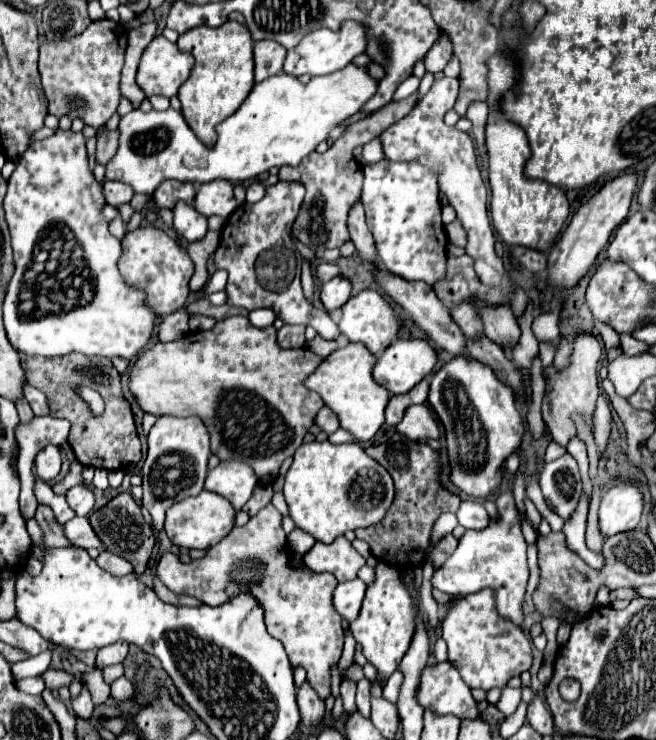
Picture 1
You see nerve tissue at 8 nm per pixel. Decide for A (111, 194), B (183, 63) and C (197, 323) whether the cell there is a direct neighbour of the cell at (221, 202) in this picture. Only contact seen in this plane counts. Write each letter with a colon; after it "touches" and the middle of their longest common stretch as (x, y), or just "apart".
A: apart
B: apart
C: apart

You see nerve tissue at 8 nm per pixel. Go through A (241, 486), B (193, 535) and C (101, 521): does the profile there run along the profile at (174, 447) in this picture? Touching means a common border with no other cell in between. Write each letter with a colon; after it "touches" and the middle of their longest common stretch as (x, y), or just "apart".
A: touches (205, 478)
B: touches (179, 502)
C: touches (153, 534)

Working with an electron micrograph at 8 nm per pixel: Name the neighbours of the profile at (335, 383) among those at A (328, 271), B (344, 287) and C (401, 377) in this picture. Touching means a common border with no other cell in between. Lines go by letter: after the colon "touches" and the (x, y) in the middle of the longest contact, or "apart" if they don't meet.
A: apart
B: apart
C: touches (376, 381)

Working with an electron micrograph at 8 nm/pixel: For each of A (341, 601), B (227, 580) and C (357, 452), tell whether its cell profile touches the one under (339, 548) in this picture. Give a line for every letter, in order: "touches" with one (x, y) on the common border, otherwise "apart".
A: touches (347, 580)
B: touches (322, 572)
C: touches (329, 542)

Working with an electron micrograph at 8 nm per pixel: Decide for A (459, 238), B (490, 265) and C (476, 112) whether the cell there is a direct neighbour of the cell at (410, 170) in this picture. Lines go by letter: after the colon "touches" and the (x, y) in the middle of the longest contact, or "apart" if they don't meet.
A: touches (446, 234)
B: touches (420, 162)
C: apart

